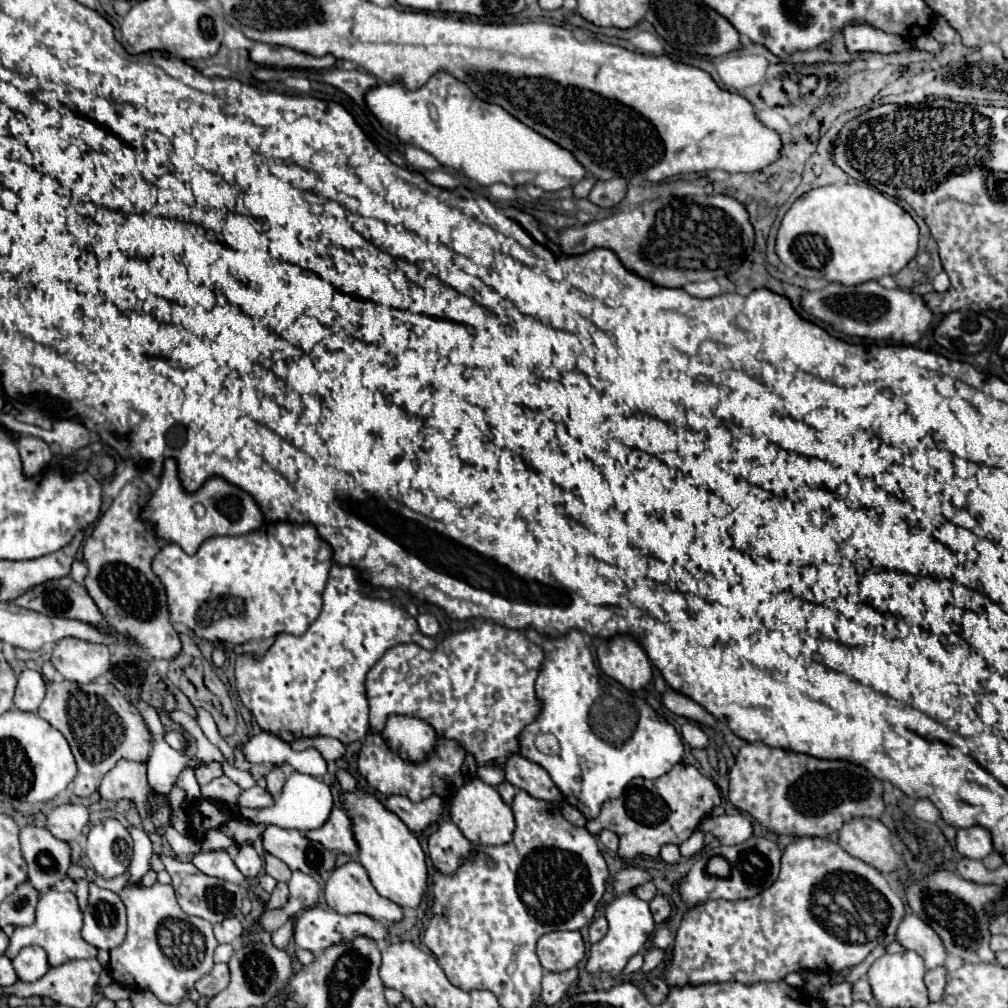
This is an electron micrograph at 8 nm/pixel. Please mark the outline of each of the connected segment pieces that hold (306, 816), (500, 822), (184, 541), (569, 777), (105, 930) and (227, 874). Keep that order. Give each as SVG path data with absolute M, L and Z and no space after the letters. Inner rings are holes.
M291 772L287 778L281 794L275 798L275 804L271 808L261 808L261 810L249 810L249 808L237 808L239 816L251 820L251 822L263 822L263 824L275 824L281 828L293 828L299 832L305 830L315 830L325 824L327 816L331 814L333 808L333 796L331 790L325 782L317 780L315 776L301 774L301 772Z
M479 778L465 782L453 796L451 806L447 808L449 818L453 824L459 826L463 836L475 846L489 846L489 844L507 844L515 830L515 818L507 804L503 804L499 792L493 786L481 782Z
M167 458L163 462L163 474L159 478L159 486L151 492L149 500L141 508L141 520L145 520L155 530L157 538L175 542L187 554L195 554L199 546L211 536L239 536L257 530L263 524L263 514L251 494L219 476L209 478L197 492L187 492L177 476L177 462L173 458ZM195 502L205 506L203 518L195 516L193 512Z
M527 628L525 636L545 650L545 664L535 684L543 710L539 718L521 732L519 754L543 766L565 800L579 808L587 820L597 818L607 800L619 798L633 778L659 778L681 762L685 752L681 736L643 698L631 694L629 710L591 712L601 696L599 670L579 630L571 630L559 638L543 638L533 628ZM559 720L563 720L563 730L559 728ZM543 732L559 740L559 756L547 756L533 748L533 738Z
M93 882L89 884L89 890L89 906L83 912L85 924L81 936L95 948L117 948L127 932L125 906L115 892L103 890Z
M225 850L217 852L199 852L193 856L193 864L207 876L215 876L221 880L229 880L233 884L245 884L247 878L239 872L235 862L229 858Z

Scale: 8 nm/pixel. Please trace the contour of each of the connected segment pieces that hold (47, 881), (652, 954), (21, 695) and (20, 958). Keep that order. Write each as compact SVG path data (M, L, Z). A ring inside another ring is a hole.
M25 826L19 834L21 854L29 868L29 882L37 892L47 892L67 876L71 846L39 826Z
M649 950L647 954L645 954L645 964L643 964L643 968L641 968L641 972L649 972L649 970L653 970L657 964L661 964L665 960L665 952L663 950Z
M23 670L17 678L17 690L13 696L13 704L25 712L37 712L39 704L45 696L45 680L37 670Z
M25 946L13 958L13 968L21 982L35 982L49 970L47 954L39 946Z

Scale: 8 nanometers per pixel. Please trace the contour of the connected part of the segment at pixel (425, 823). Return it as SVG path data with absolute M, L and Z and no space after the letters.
M433 794L421 802L411 802L405 796L389 796L385 800L385 806L395 812L411 832L425 832L429 826L439 822L439 818L445 812L443 798Z

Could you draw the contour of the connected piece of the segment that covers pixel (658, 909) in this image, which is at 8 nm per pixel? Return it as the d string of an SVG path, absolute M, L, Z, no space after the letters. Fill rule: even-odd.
M657 894L657 896L649 902L649 906L651 906L653 918L655 918L657 924L663 924L663 922L669 918L669 914L671 914L671 904L669 904L661 894Z

